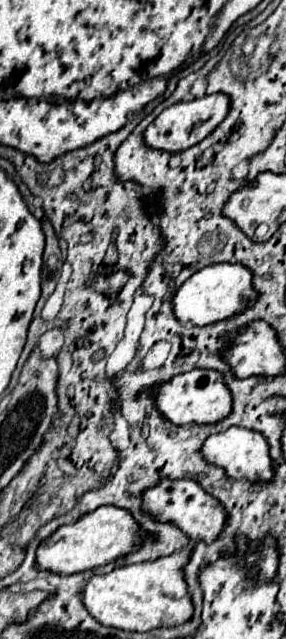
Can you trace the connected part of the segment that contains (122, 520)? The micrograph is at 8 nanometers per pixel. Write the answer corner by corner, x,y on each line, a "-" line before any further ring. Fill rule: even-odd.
100,506
98,510
84,514
72,526
60,526
48,540
40,544
36,560
42,570
56,574
74,574
106,566
124,554
132,554
132,550
136,550
136,546
146,540
148,534
140,530
140,524
136,518
132,518
132,514
128,514
128,510
120,510
118,506

